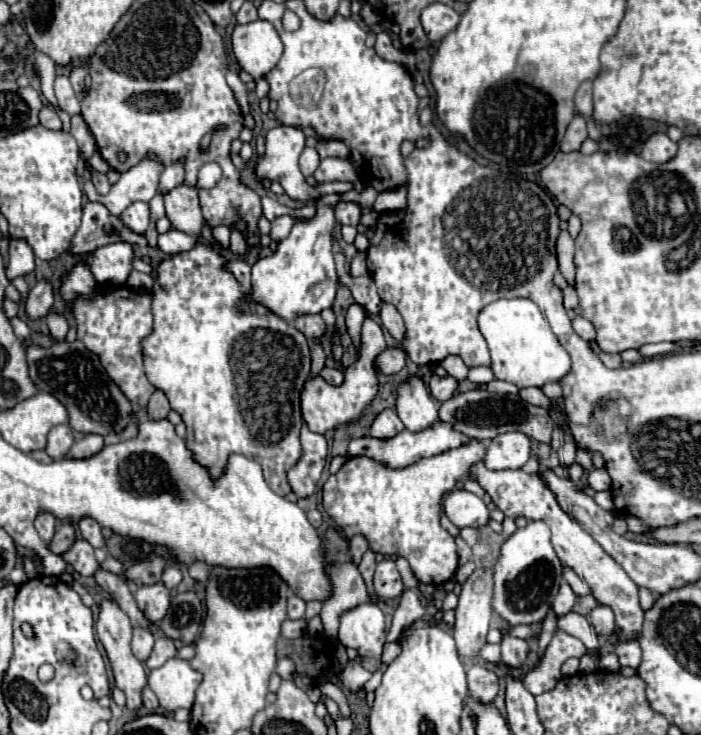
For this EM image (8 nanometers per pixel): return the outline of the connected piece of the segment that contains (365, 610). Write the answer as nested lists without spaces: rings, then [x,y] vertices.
[[[360,604],[340,620],[340,642],[346,648],[354,648],[362,658],[366,670],[376,672],[382,668],[382,648],[386,644],[386,618],[376,604]]]

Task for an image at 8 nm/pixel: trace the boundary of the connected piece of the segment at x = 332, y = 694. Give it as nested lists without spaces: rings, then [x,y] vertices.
[[[326,682],[326,684],[320,686],[320,690],[322,690],[322,694],[326,694],[328,698],[332,698],[332,700],[340,706],[340,712],[342,712],[344,716],[350,714],[350,708],[348,708],[348,702],[346,702],[346,696],[344,696],[344,692],[342,692],[338,686]]]

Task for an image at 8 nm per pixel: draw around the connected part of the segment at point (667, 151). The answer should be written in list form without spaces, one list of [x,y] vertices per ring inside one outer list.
[[[652,134],[648,138],[648,142],[644,144],[642,150],[642,158],[650,160],[650,162],[668,162],[678,150],[678,144],[672,142],[666,134]]]

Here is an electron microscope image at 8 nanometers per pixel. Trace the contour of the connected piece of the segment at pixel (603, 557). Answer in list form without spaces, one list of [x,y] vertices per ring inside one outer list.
[[[478,462],[476,466],[472,466],[470,476],[482,484],[482,488],[492,496],[492,502],[506,516],[510,516],[510,518],[524,516],[526,520],[546,522],[548,528],[552,530],[552,546],[554,546],[560,562],[564,566],[570,566],[582,580],[586,580],[586,584],[592,590],[592,596],[596,598],[596,602],[600,606],[612,608],[612,612],[616,616],[614,634],[618,636],[618,642],[628,642],[628,640],[638,638],[638,634],[642,632],[642,622],[644,622],[644,610],[640,608],[640,602],[638,602],[638,586],[628,578],[628,574],[622,570],[622,566],[614,558],[610,558],[602,550],[602,546],[598,546],[598,542],[588,532],[584,532],[580,528],[580,524],[560,508],[556,496],[546,486],[540,472],[532,472],[532,474],[526,474],[522,470],[492,472],[492,470],[486,470],[486,466],[482,462]]]

